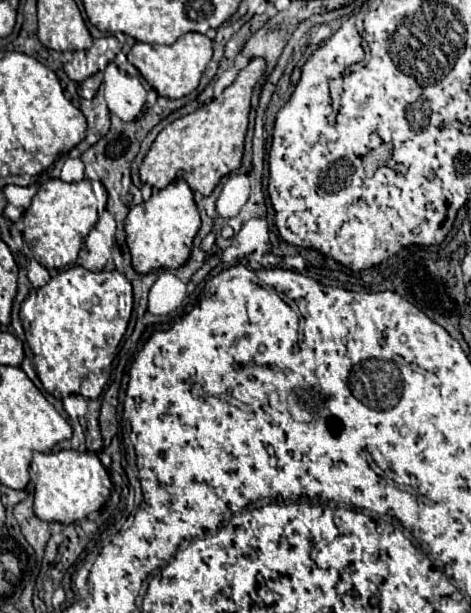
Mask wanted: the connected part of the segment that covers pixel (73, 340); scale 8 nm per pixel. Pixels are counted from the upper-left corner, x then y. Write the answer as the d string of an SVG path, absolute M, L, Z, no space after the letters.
M71 266L57 274L21 304L19 316L33 352L33 366L51 396L59 400L71 394L81 394L87 400L99 398L111 376L111 364L127 330L131 306L131 282L121 272L89 272L83 266Z

